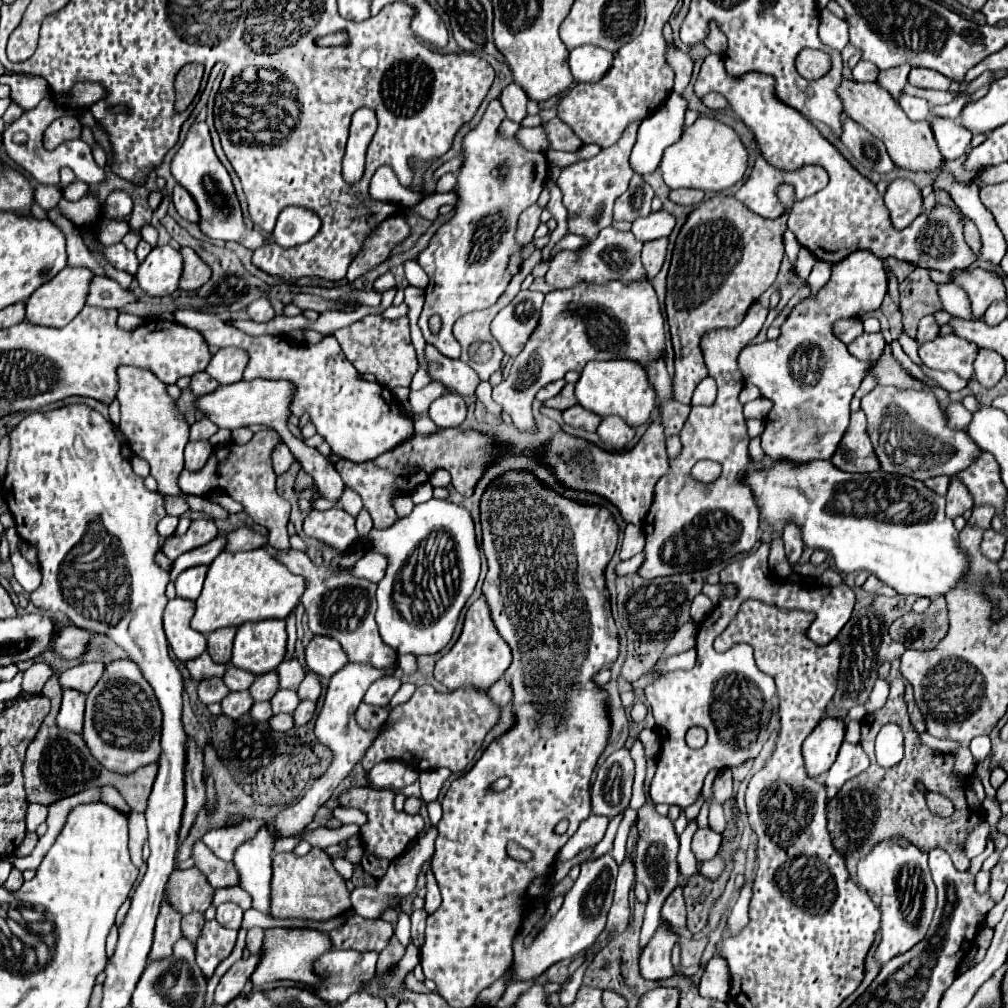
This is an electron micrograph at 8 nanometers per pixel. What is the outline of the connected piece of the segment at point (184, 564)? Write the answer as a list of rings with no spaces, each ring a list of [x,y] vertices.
[[[217,536],[217,538],[211,540],[209,544],[199,546],[199,548],[195,548],[195,550],[191,550],[191,552],[181,554],[181,556],[173,562],[173,566],[171,566],[171,570],[169,570],[171,582],[173,582],[183,570],[187,570],[187,568],[191,568],[191,566],[211,564],[213,558],[223,550],[223,546],[225,546],[225,538],[223,538],[223,536]]]

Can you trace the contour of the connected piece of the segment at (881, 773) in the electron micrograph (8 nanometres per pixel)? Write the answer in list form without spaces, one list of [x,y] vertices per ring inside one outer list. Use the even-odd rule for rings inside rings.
[[[893,680],[887,704],[881,710],[867,714],[861,720],[861,730],[863,730],[861,746],[865,754],[871,758],[871,766],[859,776],[845,782],[843,788],[837,792],[837,796],[833,796],[827,804],[827,828],[831,828],[829,834],[833,840],[833,846],[845,858],[855,858],[859,862],[879,842],[899,836],[915,844],[921,852],[931,852],[935,848],[945,850],[951,856],[955,868],[965,872],[969,868],[969,858],[963,854],[963,842],[967,834],[973,830],[973,824],[977,824],[983,818],[983,806],[975,798],[971,786],[967,786],[967,778],[963,778],[963,782],[959,782],[959,778],[951,778],[953,774],[951,754],[935,752],[919,742],[917,730],[909,722],[907,704],[903,700],[903,690],[905,690],[903,680]],[[885,722],[895,722],[905,732],[905,758],[893,768],[877,766],[875,754],[873,754],[875,736]],[[917,782],[923,782],[927,790],[939,792],[947,796],[949,800],[953,800],[953,806],[955,806],[953,818],[945,820],[945,818],[933,816],[927,810],[923,792],[919,792]]]

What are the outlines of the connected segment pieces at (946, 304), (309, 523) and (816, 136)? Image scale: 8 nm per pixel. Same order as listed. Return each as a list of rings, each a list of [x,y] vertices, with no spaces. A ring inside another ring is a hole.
[[[937,284],[939,290],[939,298],[943,302],[943,308],[949,314],[961,316],[961,318],[971,318],[971,312],[967,310],[967,294],[963,294],[963,290],[953,288],[951,284]]]
[[[311,510],[309,516],[305,518],[305,534],[311,538],[321,540],[323,544],[331,546],[337,550],[337,554],[343,554],[349,550],[353,544],[357,544],[359,534],[355,530],[355,518],[349,516],[347,512],[339,510]]]
[[[711,54],[705,58],[695,82],[695,94],[699,98],[709,92],[719,92],[727,98],[729,108],[753,130],[759,150],[769,164],[787,171],[796,170],[803,164],[825,166],[829,184],[821,192],[795,202],[789,216],[789,230],[797,236],[801,246],[815,254],[815,258],[833,264],[855,250],[867,248],[879,258],[895,256],[915,266],[935,268],[941,272],[951,272],[955,268],[961,270],[975,262],[975,254],[963,240],[959,214],[947,206],[937,204],[931,212],[923,212],[915,218],[915,222],[905,230],[895,230],[889,220],[889,210],[883,204],[883,196],[879,196],[875,184],[863,178],[809,120],[775,96],[775,78],[761,72],[747,72],[735,78],[727,74],[723,58]]]

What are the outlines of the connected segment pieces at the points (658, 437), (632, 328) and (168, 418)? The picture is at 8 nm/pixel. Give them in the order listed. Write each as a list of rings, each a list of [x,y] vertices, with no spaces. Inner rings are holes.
[[[659,418],[653,420],[643,438],[629,452],[621,454],[605,452],[581,438],[559,432],[549,442],[549,460],[545,462],[553,466],[555,476],[561,480],[561,484],[605,496],[609,502],[621,508],[621,516],[625,518],[625,522],[633,524],[643,524],[643,518],[651,506],[653,486],[663,474],[669,472],[663,426],[659,426]]]
[[[609,280],[605,284],[593,284],[593,282],[577,282],[573,288],[563,290],[551,290],[545,294],[543,310],[537,328],[529,336],[527,344],[523,346],[521,354],[513,358],[509,376],[493,388],[493,400],[501,404],[501,408],[513,418],[513,424],[527,434],[537,434],[537,422],[531,412],[531,404],[535,394],[547,386],[553,380],[563,378],[569,370],[581,372],[583,366],[591,360],[633,360],[641,364],[645,370],[657,362],[659,358],[665,358],[665,320],[657,302],[657,294],[649,280],[637,280],[637,282],[621,282],[621,280]]]
[[[119,366],[117,368],[117,378],[119,378],[119,390],[117,390],[117,400],[121,404],[121,422],[119,428],[125,432],[129,440],[129,448],[135,456],[143,458],[151,466],[151,476],[159,484],[161,494],[173,494],[189,502],[189,510],[203,512],[211,516],[213,520],[219,520],[225,514],[215,512],[217,506],[209,502],[205,496],[189,496],[181,494],[179,490],[179,474],[183,470],[183,448],[189,442],[189,426],[187,422],[173,410],[173,400],[165,392],[165,384],[151,374],[149,370],[135,368],[135,366]]]

